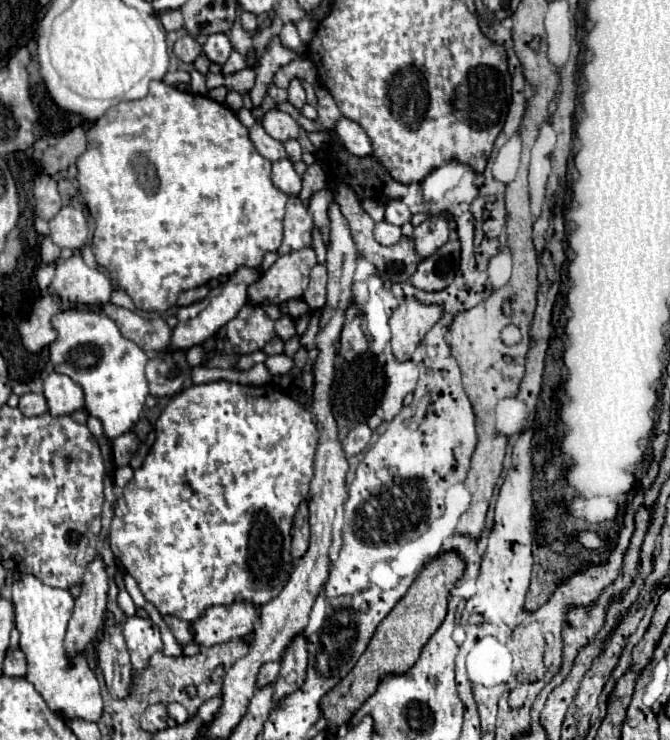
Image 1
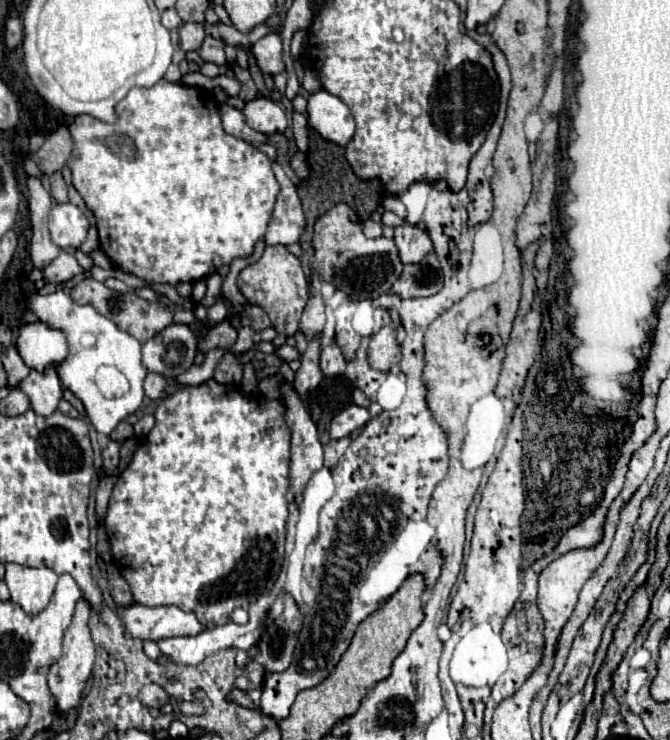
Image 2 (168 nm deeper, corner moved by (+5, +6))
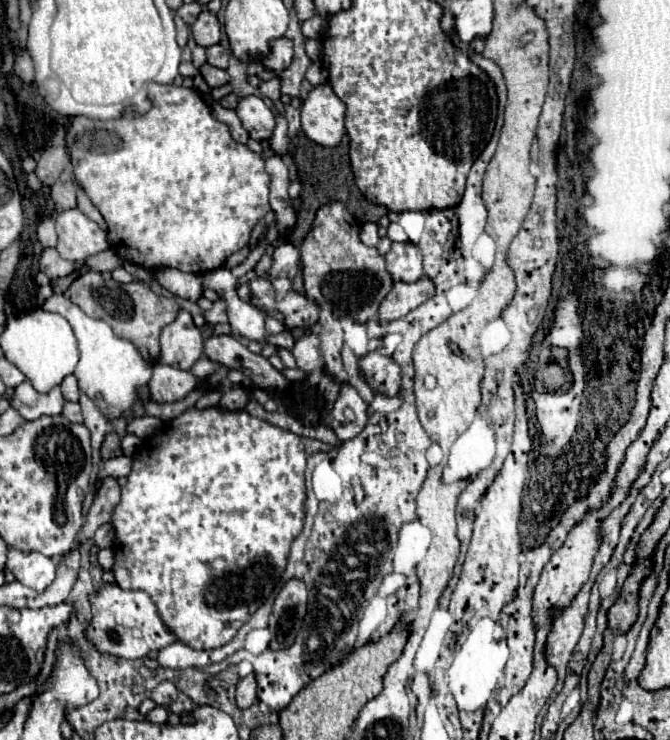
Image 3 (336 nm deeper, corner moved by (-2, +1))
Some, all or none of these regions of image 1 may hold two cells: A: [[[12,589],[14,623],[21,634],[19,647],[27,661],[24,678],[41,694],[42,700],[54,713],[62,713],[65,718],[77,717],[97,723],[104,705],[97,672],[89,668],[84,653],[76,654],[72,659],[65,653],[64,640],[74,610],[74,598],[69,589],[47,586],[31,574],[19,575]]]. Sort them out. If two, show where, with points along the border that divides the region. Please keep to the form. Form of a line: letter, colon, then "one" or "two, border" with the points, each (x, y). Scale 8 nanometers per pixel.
A: one

